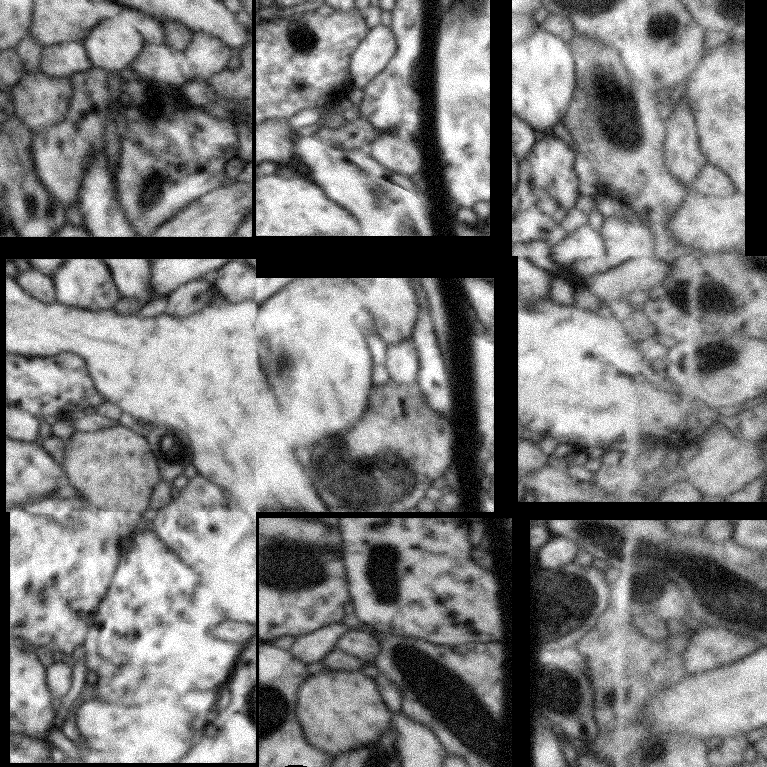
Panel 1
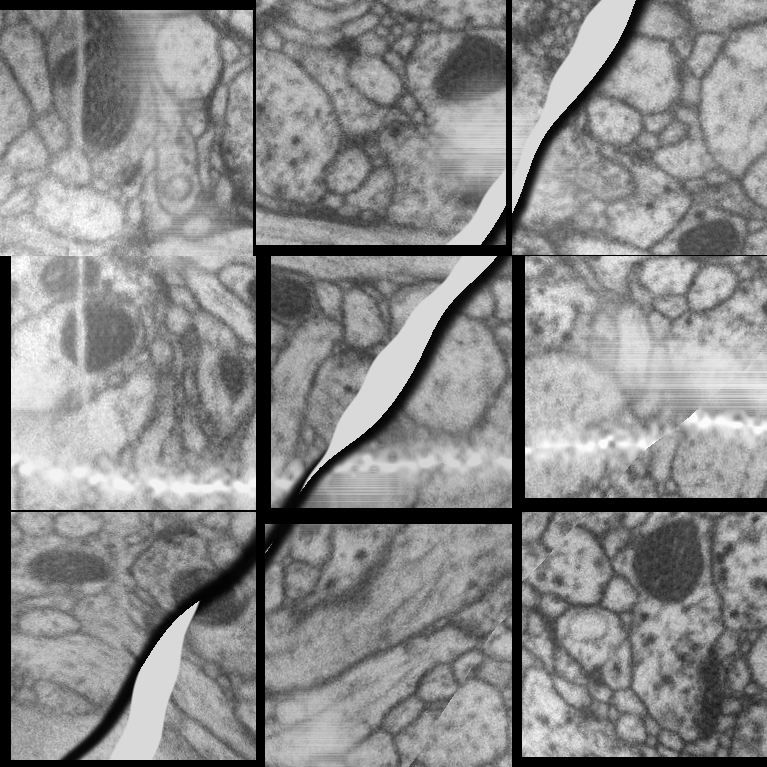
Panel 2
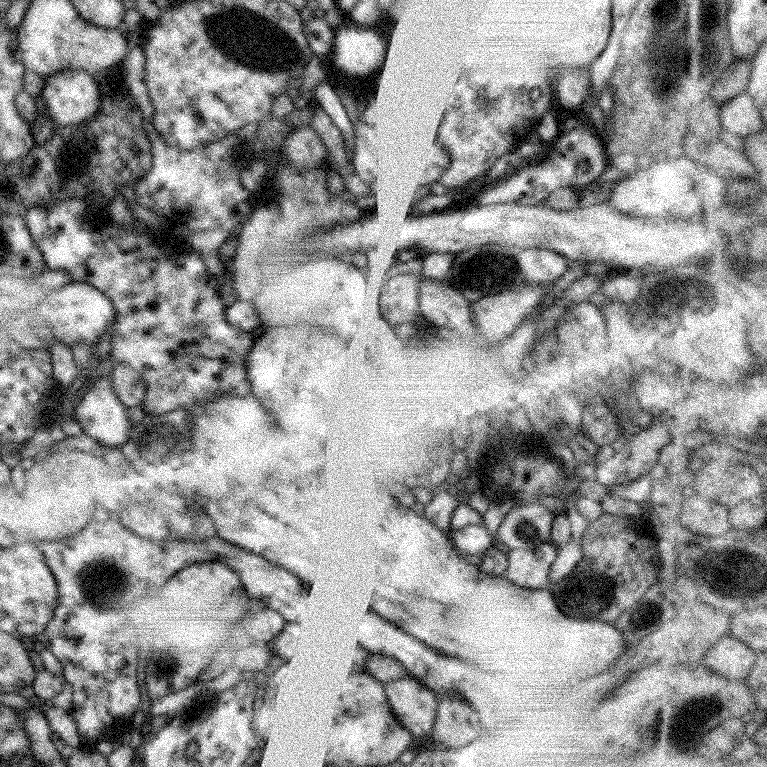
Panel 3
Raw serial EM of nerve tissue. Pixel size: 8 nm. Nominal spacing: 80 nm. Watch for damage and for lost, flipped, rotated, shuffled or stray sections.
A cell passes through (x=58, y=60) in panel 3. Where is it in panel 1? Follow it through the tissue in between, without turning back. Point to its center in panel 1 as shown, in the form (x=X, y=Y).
(x=64, y=7)

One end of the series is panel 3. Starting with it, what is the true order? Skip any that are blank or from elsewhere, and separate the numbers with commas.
3, 2, 1

